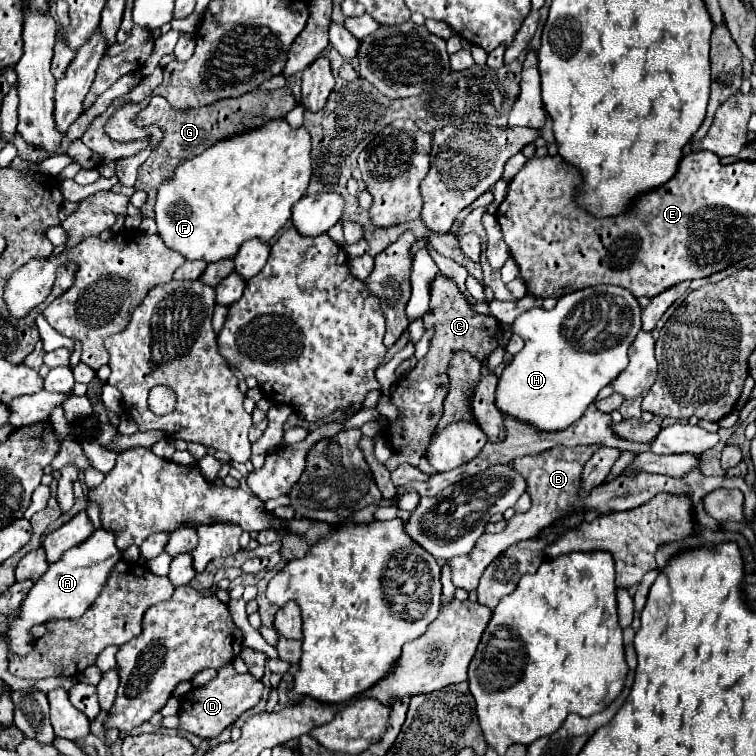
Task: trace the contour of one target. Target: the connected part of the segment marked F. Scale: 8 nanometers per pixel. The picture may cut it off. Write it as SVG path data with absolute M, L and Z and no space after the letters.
M281 118L281 120L267 120L261 128L253 128L253 130L247 130L247 132L243 132L243 134L237 134L237 136L233 136L233 138L219 140L217 144L209 146L209 148L207 148L205 152L201 152L199 156L195 156L195 158L191 158L191 160L185 160L185 162L177 168L175 176L173 176L171 180L167 180L167 182L161 184L161 188L159 188L159 192L157 192L157 214L155 214L155 216L157 216L157 218L155 218L155 222L157 222L157 232L159 232L159 236L163 238L163 242L165 242L171 250L183 254L187 260L217 262L217 260L223 260L223 258L233 258L233 256L237 254L237 248L241 248L241 244L243 244L245 240L257 236L257 238L261 238L263 242L269 242L269 240L273 240L273 238L277 236L277 232L291 220L291 208L293 208L293 204L295 204L301 196L305 196L307 186L309 186L309 180L311 180L311 136L309 136L307 128L305 128L305 126L301 126L301 128L291 128L285 118Z

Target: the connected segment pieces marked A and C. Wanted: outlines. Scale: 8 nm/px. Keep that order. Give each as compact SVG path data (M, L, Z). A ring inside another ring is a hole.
M99 528L85 542L77 544L77 548L65 552L61 560L49 564L49 570L35 582L35 586L23 600L19 618L7 622L9 630L5 634L11 638L9 656L23 656L33 648L33 640L29 638L29 628L33 624L41 624L51 618L79 618L97 600L97 596L101 594L101 586L105 586L105 580L121 560L121 550L115 546L115 538L117 534Z
M437 274L431 280L429 292L431 292L429 312L423 316L425 328L435 330L429 352L423 360L417 362L417 366L407 376L397 380L393 396L391 396L393 404L399 408L403 418L391 423L389 421L385 429L386 437L395 452L384 463L390 472L403 463L418 467L421 456L425 454L425 448L429 446L429 440L437 428L437 422L443 416L443 402L445 402L445 396L449 394L447 368L449 368L455 352L467 350L473 358L483 362L499 346L497 332L501 330L501 326L499 326L497 318L491 314L475 312L453 278L449 278L445 274Z

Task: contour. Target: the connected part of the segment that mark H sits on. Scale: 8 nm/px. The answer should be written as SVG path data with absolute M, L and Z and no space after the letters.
M593 286L561 296L553 310L523 312L511 330L525 340L525 348L505 366L495 404L539 432L551 432L583 416L599 390L627 368L627 350L641 330L641 306L627 288Z

